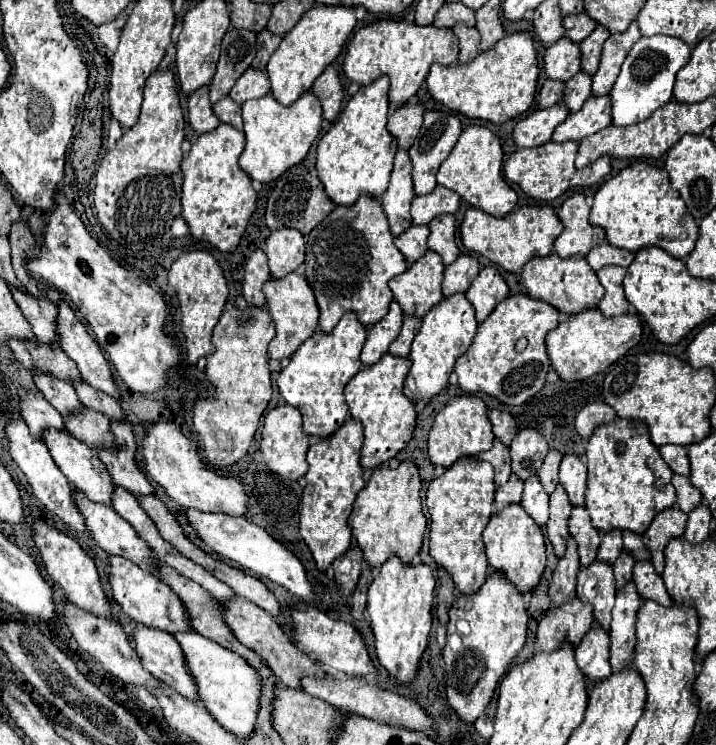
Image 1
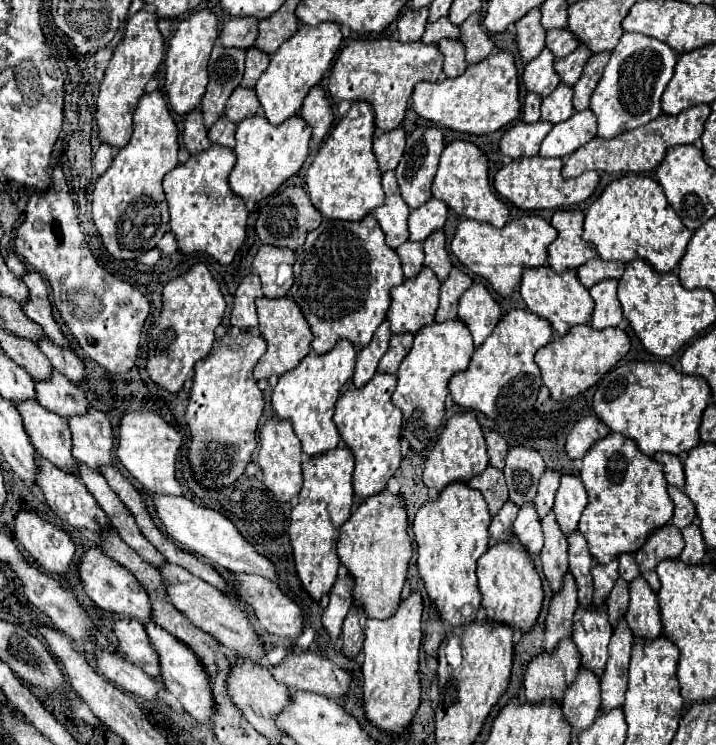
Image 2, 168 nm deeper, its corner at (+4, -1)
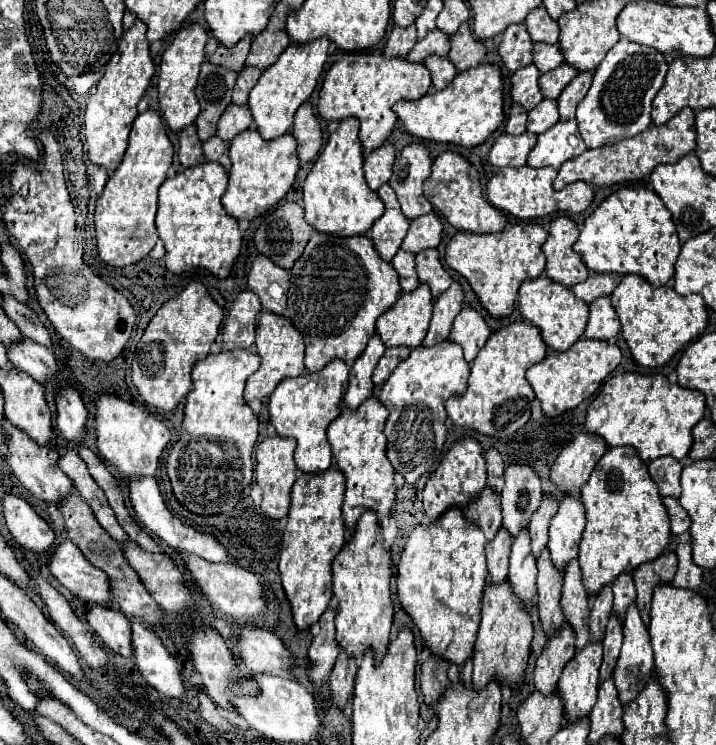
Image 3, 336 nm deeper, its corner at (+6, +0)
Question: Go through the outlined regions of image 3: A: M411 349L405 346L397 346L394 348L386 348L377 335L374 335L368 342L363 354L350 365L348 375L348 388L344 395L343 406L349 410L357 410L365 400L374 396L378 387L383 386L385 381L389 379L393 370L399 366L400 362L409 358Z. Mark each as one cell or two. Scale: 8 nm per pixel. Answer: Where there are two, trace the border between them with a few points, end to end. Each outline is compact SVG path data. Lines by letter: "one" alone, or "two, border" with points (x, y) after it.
A: two, border (386, 348), (371, 374), (371, 380), (377, 387)

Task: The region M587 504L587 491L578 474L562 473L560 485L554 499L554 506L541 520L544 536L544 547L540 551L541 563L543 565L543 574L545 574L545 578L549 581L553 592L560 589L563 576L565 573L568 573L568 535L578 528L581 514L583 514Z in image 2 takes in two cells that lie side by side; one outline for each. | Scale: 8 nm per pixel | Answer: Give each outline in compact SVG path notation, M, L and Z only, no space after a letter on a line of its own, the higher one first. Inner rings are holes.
M562 473L552 511L555 511L557 521L566 536L578 528L587 504L587 491L578 474Z
M549 511L542 520L544 547L540 551L543 574L553 592L560 589L565 573L568 573L568 536L563 533L555 516Z

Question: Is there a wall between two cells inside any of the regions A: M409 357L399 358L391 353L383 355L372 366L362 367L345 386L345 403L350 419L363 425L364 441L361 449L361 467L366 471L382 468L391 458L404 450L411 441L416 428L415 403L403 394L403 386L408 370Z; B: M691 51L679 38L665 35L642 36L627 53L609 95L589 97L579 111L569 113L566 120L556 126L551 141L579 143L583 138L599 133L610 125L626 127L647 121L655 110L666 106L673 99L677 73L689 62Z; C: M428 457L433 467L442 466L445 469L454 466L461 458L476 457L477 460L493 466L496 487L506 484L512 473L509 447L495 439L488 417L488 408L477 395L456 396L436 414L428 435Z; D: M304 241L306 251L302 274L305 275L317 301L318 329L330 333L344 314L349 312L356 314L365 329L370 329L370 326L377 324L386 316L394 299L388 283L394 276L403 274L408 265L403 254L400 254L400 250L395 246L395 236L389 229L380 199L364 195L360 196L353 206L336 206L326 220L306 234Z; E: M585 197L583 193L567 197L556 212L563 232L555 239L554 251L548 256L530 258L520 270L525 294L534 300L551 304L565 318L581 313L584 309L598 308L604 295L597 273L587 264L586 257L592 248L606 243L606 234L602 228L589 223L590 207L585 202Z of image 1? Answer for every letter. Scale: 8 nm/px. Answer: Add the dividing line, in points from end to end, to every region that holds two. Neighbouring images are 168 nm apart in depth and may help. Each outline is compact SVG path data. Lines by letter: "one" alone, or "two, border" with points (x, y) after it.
A: one
B: two, border (608, 95), (610, 110), (612, 124)
C: two, border (496, 439), (492, 442), (490, 448), (481, 451), (475, 456)
D: one
E: two, border (552, 252), (560, 257), (569, 257), (577, 254), (585, 257)

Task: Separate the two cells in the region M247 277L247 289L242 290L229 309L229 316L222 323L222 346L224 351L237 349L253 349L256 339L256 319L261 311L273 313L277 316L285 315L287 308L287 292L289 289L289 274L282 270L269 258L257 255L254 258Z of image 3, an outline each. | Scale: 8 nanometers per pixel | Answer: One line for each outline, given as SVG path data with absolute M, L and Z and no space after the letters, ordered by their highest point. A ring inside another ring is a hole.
M257 255L250 267L247 288L260 298L262 311L277 316L285 315L290 285L287 271L273 265L273 262L263 255Z
M248 288L242 290L222 323L224 351L253 349L256 339L256 319L262 311L260 298Z

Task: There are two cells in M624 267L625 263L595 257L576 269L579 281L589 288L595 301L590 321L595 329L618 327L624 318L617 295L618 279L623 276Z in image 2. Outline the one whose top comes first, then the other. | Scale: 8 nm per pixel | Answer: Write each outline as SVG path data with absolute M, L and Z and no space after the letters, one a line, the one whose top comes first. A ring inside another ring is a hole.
M595 257L578 267L576 273L583 286L590 288L603 279L621 279L624 267L625 263Z
M603 279L589 288L595 301L590 321L593 328L618 327L623 320L621 302L617 295L618 283L618 279Z

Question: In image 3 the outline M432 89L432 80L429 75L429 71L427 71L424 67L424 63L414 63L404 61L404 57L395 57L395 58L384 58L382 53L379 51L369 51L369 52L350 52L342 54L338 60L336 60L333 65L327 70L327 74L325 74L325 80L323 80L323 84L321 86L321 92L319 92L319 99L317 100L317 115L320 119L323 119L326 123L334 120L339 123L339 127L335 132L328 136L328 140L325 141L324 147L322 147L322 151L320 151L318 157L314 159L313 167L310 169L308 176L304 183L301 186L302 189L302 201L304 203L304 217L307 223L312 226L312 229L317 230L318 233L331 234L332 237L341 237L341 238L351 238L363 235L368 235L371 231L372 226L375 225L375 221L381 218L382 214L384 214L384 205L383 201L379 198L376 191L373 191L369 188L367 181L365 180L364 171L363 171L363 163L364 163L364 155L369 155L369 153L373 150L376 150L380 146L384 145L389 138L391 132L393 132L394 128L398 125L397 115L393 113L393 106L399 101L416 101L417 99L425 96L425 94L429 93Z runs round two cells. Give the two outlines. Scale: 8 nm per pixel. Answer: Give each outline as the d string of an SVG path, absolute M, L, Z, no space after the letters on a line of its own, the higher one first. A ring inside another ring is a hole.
M379 51L342 54L327 70L317 100L317 115L326 123L347 118L358 121L362 152L369 155L384 145L398 125L393 106L399 101L416 101L432 89L432 80L424 63L404 61L404 57L384 58Z
M341 120L335 132L328 136L322 151L314 159L313 167L301 186L304 217L312 229L332 237L351 238L368 235L375 221L384 214L383 201L365 180L358 121Z

